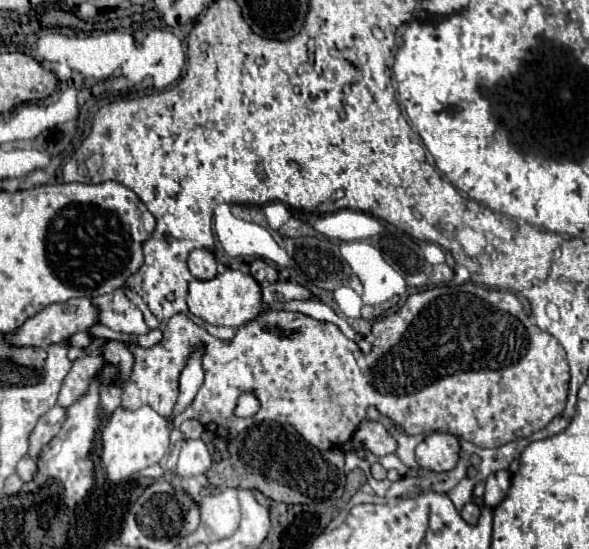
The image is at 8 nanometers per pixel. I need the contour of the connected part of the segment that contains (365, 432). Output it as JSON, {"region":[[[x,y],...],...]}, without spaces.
{"region":[[[363,420],[363,422],[359,422],[353,438],[357,442],[361,442],[361,446],[365,446],[365,450],[369,450],[375,456],[393,454],[395,448],[397,448],[397,444],[389,436],[389,432],[381,426],[381,422],[375,422],[375,420]]]}

